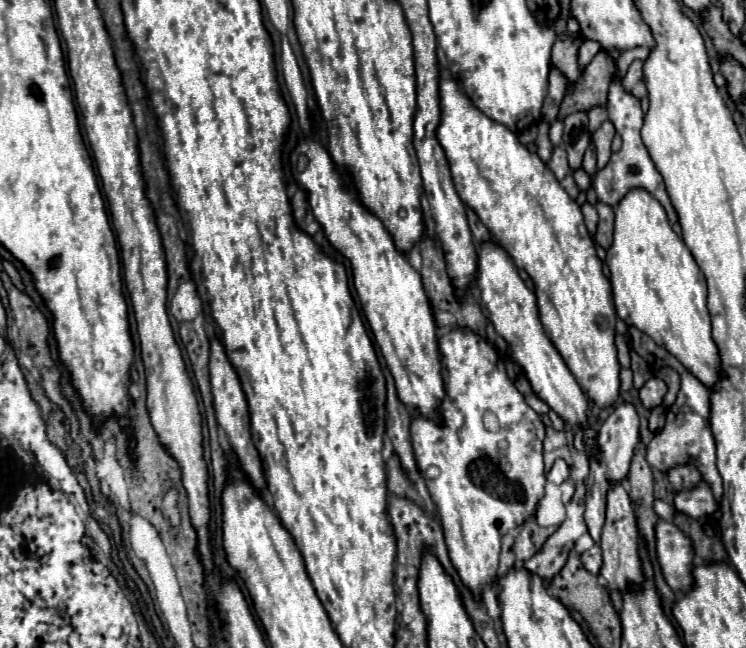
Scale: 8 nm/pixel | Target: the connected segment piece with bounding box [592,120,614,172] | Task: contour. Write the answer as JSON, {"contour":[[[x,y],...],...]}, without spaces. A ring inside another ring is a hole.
{"contour":[[[606,120],[594,134],[592,134],[592,140],[596,144],[596,150],[598,150],[598,162],[596,162],[596,172],[600,172],[608,160],[610,160],[610,144],[612,144],[612,136],[614,136],[614,128],[612,124]]]}

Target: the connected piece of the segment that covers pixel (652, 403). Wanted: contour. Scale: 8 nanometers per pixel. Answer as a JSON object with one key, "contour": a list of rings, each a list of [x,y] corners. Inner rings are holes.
{"contour":[[[650,378],[642,388],[640,388],[640,400],[646,410],[652,410],[662,404],[662,398],[666,394],[666,384],[660,378]]]}

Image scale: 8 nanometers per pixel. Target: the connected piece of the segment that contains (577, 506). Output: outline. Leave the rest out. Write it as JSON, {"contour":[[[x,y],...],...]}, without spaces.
{"contour":[[[584,482],[576,484],[576,492],[572,500],[566,504],[566,508],[568,508],[568,518],[544,542],[540,552],[536,552],[536,556],[524,562],[524,568],[536,572],[544,582],[550,582],[552,576],[560,572],[578,538],[588,532],[584,522]]]}

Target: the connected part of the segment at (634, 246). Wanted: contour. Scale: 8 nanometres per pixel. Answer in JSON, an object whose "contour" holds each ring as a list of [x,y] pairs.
{"contour":[[[632,188],[616,206],[614,242],[606,254],[610,284],[618,316],[648,334],[657,345],[676,356],[702,384],[712,388],[718,380],[720,358],[710,336],[706,308],[706,280],[668,224],[662,204],[644,188]]]}

